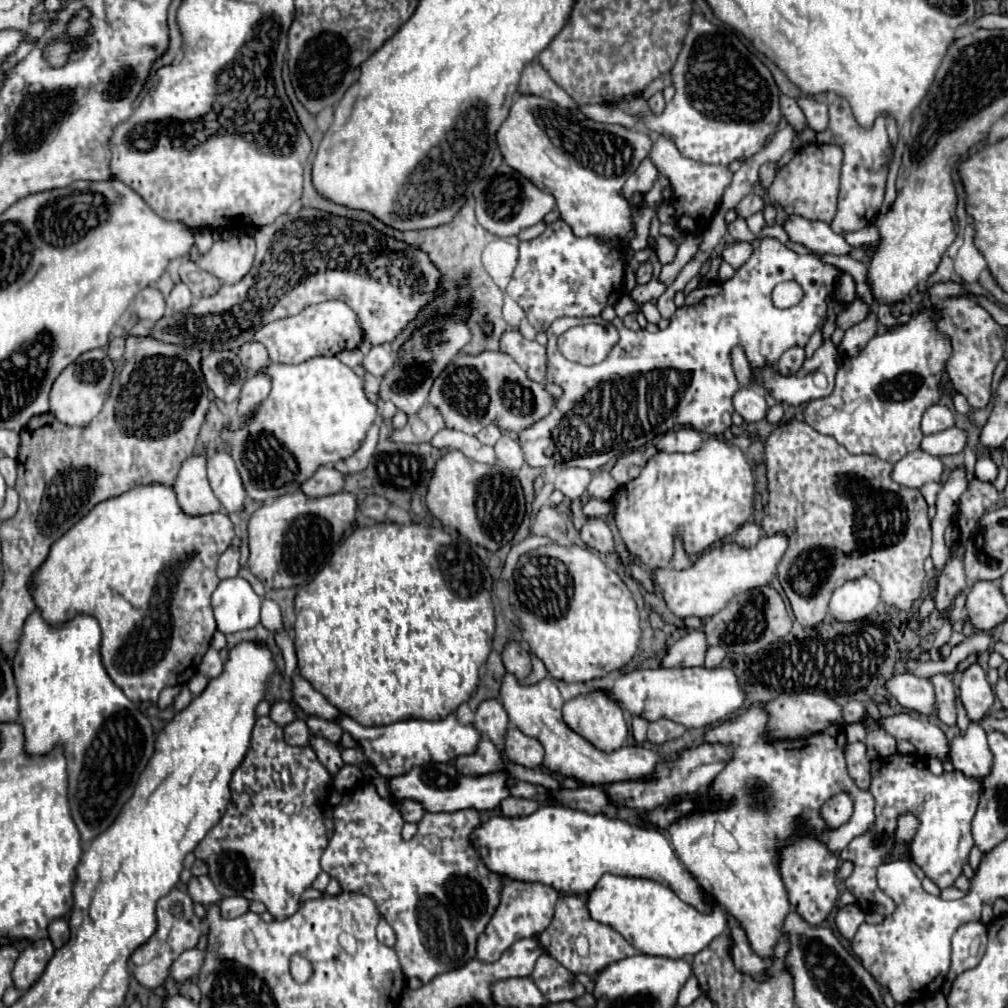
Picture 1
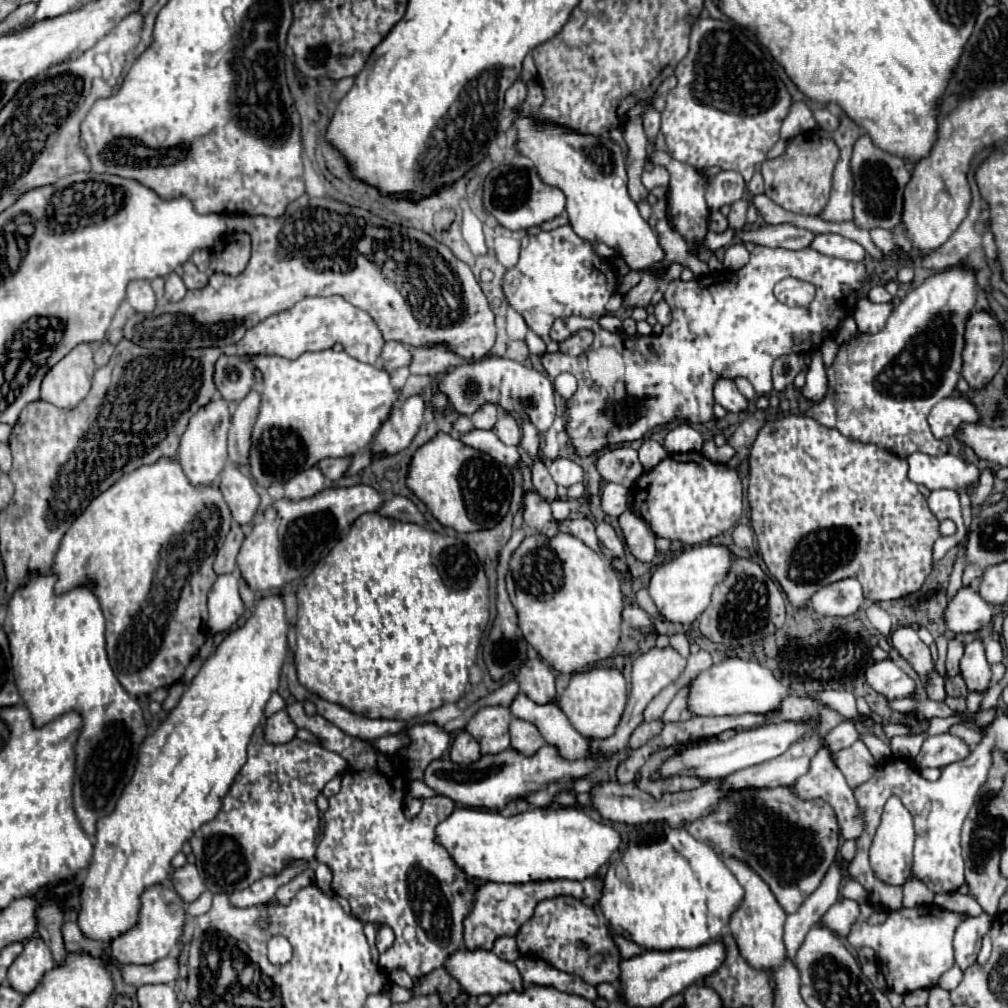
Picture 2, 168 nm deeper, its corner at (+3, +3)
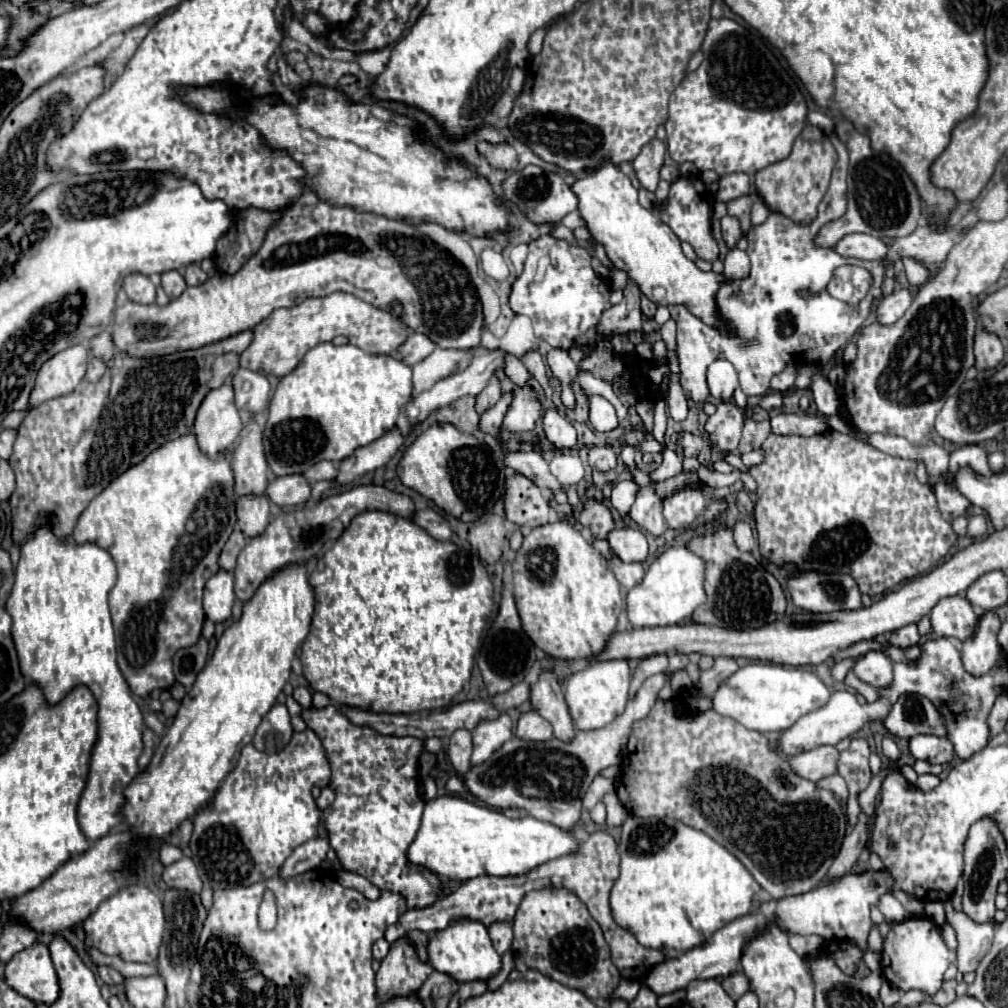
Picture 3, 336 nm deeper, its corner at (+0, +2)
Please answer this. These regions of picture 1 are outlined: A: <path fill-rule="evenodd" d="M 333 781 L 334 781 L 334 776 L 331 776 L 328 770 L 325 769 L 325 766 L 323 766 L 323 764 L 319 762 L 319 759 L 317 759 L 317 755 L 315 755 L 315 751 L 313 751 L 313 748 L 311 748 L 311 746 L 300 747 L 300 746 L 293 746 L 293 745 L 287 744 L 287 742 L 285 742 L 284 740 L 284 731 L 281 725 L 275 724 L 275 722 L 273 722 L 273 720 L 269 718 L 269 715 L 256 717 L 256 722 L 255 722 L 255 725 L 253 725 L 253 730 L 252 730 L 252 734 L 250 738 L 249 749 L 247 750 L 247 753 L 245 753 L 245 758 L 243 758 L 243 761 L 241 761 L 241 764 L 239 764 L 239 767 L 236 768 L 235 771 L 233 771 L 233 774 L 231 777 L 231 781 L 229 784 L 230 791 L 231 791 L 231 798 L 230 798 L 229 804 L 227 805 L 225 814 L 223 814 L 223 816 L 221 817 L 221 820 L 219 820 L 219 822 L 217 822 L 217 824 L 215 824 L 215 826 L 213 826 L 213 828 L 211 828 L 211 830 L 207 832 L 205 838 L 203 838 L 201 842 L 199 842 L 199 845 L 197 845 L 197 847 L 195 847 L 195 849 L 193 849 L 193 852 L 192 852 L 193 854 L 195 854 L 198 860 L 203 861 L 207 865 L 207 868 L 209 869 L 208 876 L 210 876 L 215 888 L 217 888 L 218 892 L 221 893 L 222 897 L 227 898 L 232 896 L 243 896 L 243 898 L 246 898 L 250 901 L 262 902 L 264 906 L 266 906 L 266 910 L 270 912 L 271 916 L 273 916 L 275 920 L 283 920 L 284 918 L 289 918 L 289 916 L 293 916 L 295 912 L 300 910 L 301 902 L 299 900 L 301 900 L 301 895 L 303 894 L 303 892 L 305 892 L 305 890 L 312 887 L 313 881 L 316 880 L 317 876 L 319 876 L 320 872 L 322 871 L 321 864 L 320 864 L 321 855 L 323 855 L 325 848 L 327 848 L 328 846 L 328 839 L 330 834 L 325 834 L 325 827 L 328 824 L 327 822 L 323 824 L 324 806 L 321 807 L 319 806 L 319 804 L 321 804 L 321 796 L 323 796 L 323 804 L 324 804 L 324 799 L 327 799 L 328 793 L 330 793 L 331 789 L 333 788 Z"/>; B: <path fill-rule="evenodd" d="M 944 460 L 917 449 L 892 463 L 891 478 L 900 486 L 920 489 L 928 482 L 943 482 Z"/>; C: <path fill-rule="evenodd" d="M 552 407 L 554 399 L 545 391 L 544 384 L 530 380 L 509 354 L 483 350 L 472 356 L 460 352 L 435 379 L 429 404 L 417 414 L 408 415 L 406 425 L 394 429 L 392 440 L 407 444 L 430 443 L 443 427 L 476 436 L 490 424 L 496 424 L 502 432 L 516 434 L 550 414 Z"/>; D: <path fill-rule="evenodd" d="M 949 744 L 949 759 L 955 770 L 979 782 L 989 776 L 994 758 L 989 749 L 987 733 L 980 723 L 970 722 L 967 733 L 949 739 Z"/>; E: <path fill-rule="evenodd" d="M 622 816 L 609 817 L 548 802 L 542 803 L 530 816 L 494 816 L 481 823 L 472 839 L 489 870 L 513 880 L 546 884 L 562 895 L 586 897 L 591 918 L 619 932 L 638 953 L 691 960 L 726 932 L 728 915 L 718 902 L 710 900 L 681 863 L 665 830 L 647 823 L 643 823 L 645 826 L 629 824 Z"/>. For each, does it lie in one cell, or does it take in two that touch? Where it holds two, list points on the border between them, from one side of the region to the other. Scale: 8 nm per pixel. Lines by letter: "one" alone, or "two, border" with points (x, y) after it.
A: one
B: one
C: two, border (429, 404), (438, 412), (445, 426)
D: one
E: two, border (586, 896), (596, 882), (609, 872), (658, 881), (702, 913), (710, 912), (713, 901)

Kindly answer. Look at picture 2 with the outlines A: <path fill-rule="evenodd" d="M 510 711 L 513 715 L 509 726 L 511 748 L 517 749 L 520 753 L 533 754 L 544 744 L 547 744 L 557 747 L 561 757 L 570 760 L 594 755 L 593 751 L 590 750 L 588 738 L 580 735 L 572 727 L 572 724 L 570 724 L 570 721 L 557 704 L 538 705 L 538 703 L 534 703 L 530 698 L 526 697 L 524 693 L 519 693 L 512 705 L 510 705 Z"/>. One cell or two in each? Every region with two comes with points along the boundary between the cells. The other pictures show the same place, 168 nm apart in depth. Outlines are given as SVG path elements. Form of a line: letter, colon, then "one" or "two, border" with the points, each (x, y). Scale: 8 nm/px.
A: two, border (513, 718), (521, 718), (532, 722), (546, 743)

